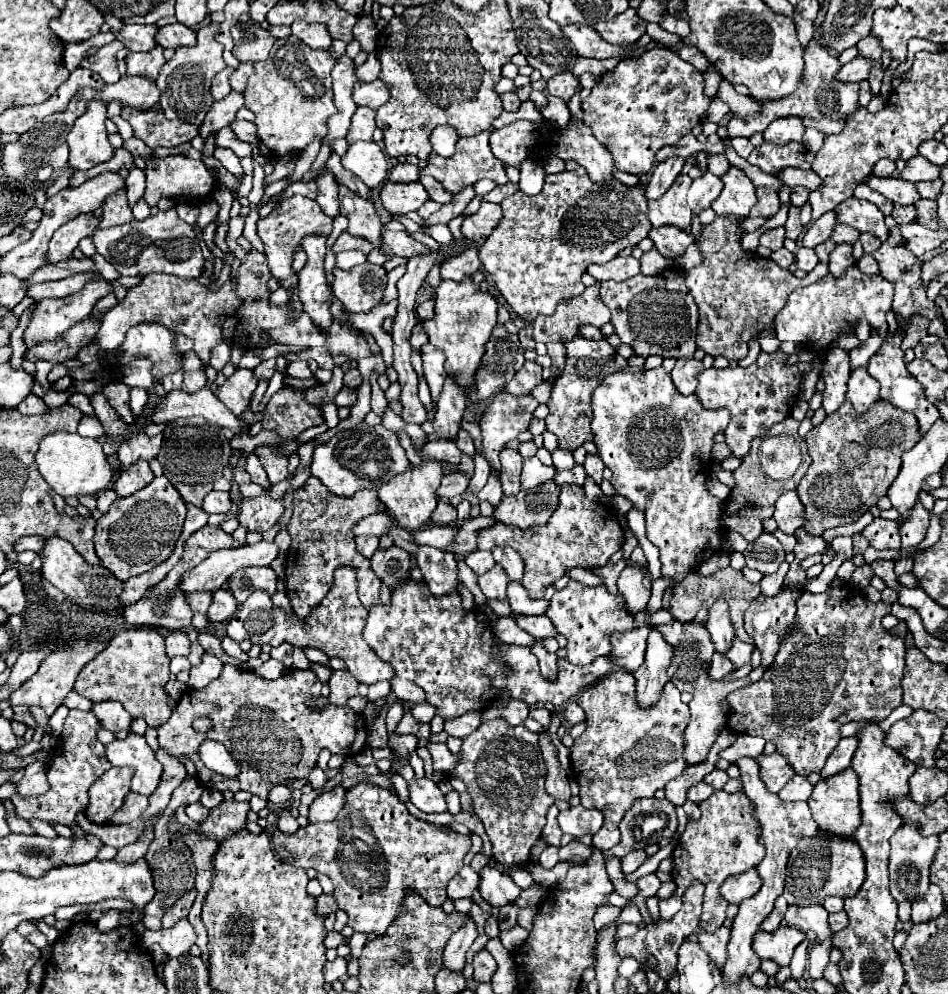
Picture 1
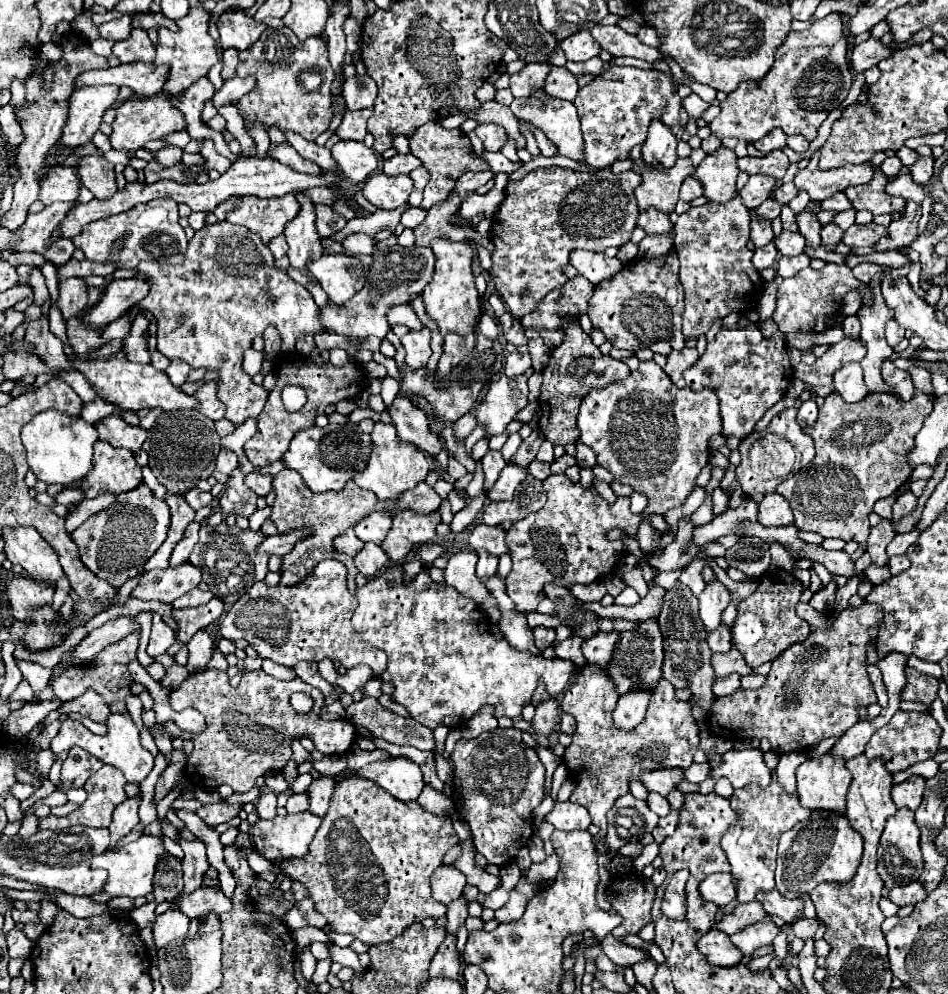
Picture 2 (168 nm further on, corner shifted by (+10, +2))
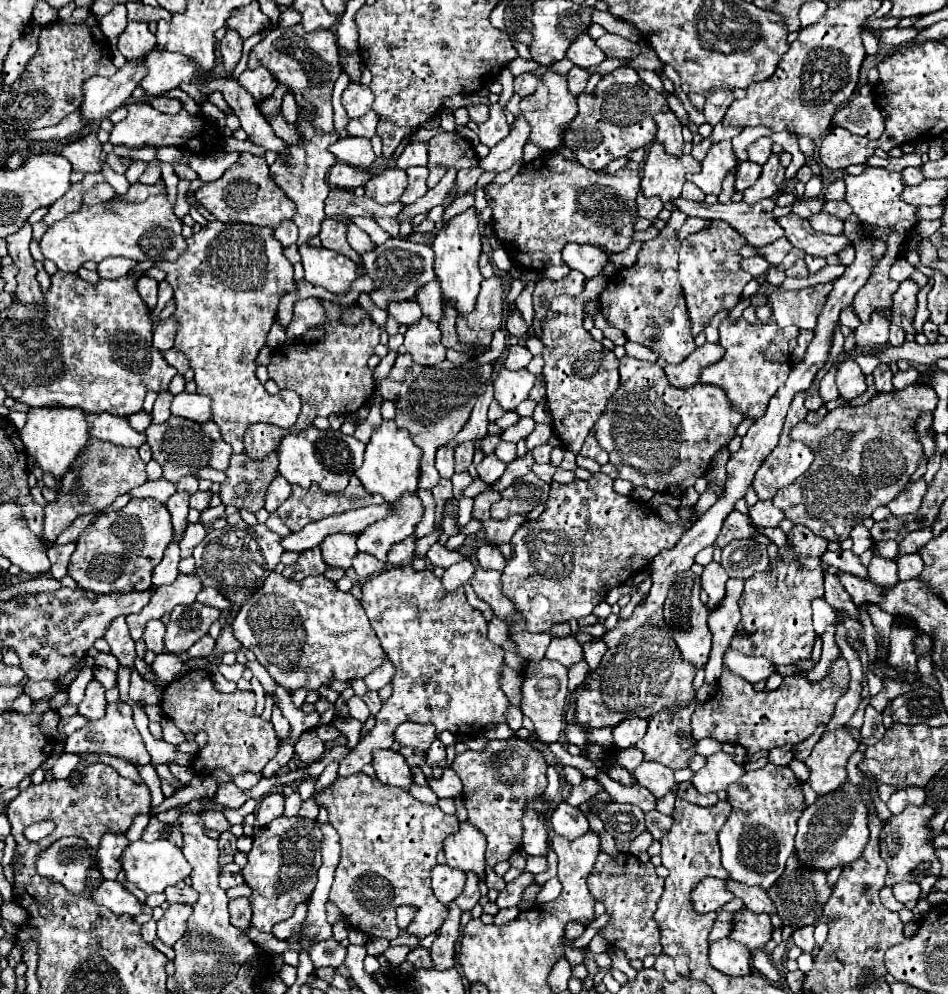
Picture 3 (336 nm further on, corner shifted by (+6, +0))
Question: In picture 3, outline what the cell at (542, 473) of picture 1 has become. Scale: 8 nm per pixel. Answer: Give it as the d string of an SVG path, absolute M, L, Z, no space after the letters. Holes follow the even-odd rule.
M487 491L487 493L479 493L473 501L473 519L477 521L485 521L489 519L489 507L491 503L499 501L501 499L501 493L499 491Z

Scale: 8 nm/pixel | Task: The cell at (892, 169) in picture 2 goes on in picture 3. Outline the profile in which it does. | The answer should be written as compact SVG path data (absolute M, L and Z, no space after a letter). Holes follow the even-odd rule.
M907 167L907 169L903 169L903 183L905 185L917 185L917 183L921 183L921 179L923 179L923 175L921 175L921 169L919 167Z

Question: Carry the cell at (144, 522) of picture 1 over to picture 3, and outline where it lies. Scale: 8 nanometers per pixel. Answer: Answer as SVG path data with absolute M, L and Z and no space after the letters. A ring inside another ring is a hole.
M131 499L121 511L111 511L93 519L77 539L67 575L93 593L131 593L151 587L153 569L163 559L165 547L173 541L171 515L155 499Z

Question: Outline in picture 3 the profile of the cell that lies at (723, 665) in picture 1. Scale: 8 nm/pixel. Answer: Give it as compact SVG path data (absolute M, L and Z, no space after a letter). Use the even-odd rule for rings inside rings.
M729 649L723 657L723 663L727 669L731 669L733 673L745 677L749 683L757 683L761 679L767 679L775 667L761 657L749 657L749 655L741 655L735 649Z

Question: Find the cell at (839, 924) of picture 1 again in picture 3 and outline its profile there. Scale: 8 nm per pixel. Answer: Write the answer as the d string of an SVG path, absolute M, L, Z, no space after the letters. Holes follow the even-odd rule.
M801 927L793 933L793 943L805 951L805 953L811 953L813 947L815 947L815 941L813 941L813 927Z

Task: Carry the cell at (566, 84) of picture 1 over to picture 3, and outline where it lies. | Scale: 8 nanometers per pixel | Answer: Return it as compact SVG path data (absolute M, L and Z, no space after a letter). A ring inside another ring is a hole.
M573 67L573 69L567 73L567 77L569 77L569 91L571 91L573 95L579 95L579 93L583 93L583 89L585 89L591 73L589 73L587 69Z

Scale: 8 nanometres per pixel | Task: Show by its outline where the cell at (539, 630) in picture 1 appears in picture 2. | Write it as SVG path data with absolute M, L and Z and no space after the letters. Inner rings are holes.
M535 627L533 629L533 635L535 635L535 645L539 651L543 651L545 647L553 645L553 639L555 639L555 629L547 629L547 627Z

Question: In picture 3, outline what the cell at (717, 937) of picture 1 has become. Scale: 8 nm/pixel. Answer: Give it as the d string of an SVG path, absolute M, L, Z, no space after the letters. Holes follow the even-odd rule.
M721 939L709 947L711 965L731 977L743 977L751 973L751 951L733 939Z

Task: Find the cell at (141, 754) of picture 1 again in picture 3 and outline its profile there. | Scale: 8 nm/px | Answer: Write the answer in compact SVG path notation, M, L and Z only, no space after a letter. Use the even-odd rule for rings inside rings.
M121 701L109 703L107 705L107 713L105 713L103 719L89 721L85 727L81 727L75 733L71 733L67 743L65 743L65 751L67 753L109 753L109 755L117 755L117 757L133 763L133 765L151 763L151 755L147 753L145 743L143 743L139 731L135 729L131 707L121 703Z

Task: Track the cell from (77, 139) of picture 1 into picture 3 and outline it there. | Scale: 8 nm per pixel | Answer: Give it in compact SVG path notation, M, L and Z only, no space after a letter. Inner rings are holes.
M143 57L127 61L113 77L91 77L83 83L85 99L81 105L83 117L93 123L95 119L105 119L117 107L125 105L131 97L131 91L145 77Z

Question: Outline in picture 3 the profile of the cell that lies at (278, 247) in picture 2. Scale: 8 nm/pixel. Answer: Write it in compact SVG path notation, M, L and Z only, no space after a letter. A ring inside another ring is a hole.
M285 219L277 229L275 229L275 239L281 241L283 247L297 243L297 227L291 219Z

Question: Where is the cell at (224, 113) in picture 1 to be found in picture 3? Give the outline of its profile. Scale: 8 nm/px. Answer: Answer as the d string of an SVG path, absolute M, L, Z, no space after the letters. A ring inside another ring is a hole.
M257 67L257 69L247 69L245 73L239 75L239 83L255 97L261 99L265 95L271 95L277 87L277 81L273 79L273 75L269 73L269 69L265 67Z

